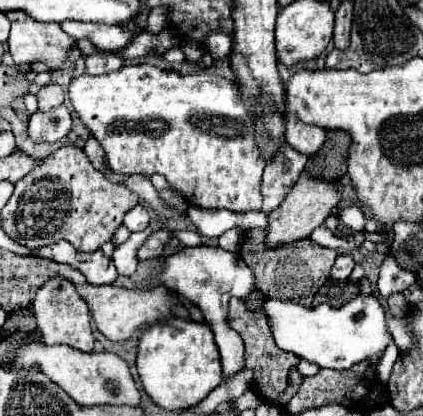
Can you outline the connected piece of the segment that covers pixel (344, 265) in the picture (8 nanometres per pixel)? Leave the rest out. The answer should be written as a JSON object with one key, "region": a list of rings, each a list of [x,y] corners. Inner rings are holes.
{"region":[[[340,254],[332,266],[330,278],[332,280],[348,280],[352,268],[354,268],[354,258],[350,254]]]}

